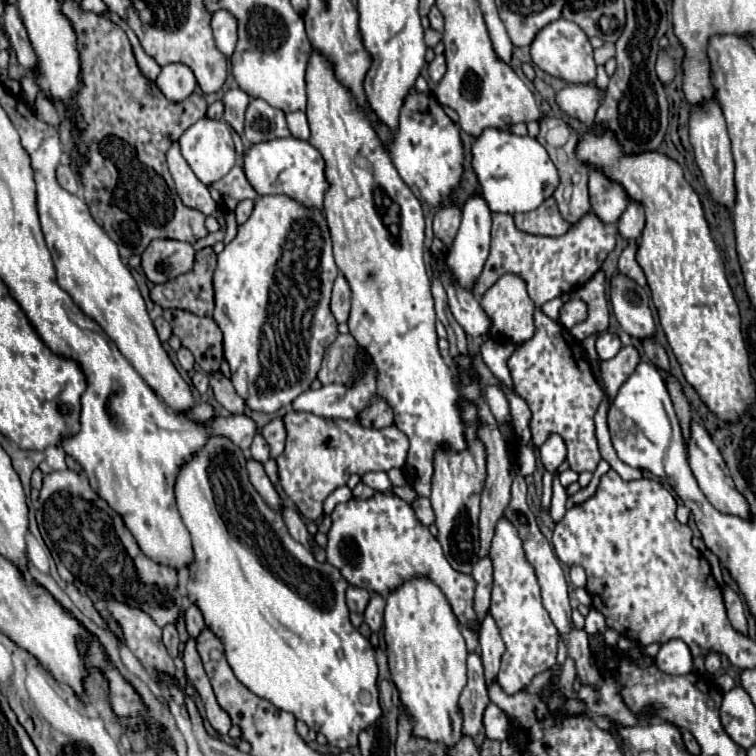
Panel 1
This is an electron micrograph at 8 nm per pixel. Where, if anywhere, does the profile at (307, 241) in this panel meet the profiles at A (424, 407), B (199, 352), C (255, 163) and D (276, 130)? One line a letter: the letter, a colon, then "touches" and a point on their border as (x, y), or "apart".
A: touches (331, 242)
B: touches (222, 336)
C: touches (292, 200)
D: apart

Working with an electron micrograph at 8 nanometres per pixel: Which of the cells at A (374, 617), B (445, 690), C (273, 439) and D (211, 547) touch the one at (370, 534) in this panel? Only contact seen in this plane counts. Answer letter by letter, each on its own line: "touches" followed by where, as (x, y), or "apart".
A: touches (379, 593)
B: touches (438, 588)
C: apart
D: touches (339, 571)

